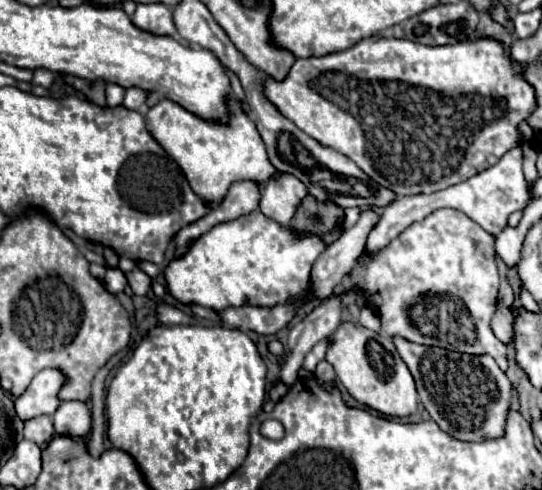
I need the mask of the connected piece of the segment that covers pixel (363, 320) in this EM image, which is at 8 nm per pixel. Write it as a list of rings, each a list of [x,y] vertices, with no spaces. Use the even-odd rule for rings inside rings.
[[[364,307],[360,313],[360,320],[359,323],[372,331],[375,331],[376,333],[379,333],[381,329],[381,322],[379,319],[378,314],[376,314],[375,311],[372,309],[369,309],[368,307]]]

